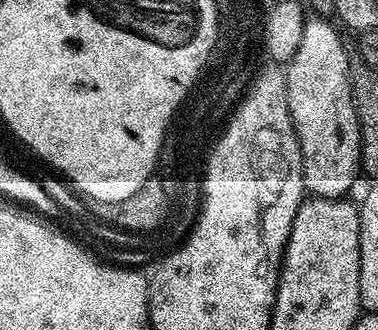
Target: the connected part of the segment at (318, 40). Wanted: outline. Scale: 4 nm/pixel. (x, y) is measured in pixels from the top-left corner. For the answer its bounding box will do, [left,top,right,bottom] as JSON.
[286,18,361,198]

